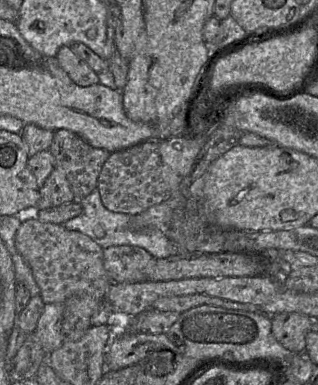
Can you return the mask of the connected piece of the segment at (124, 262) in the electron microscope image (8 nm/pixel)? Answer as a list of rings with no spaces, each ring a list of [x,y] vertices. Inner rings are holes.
[[[121,245],[103,249],[103,264],[112,282],[137,283],[146,280],[145,268],[155,258],[138,246]]]

